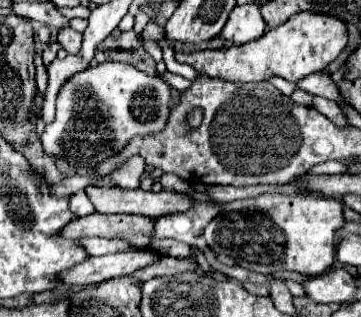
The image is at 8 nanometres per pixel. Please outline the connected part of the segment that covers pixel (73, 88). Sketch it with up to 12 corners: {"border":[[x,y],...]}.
{"border":[[106,62],[58,92],[44,152],[78,170],[164,130],[170,88]]}

